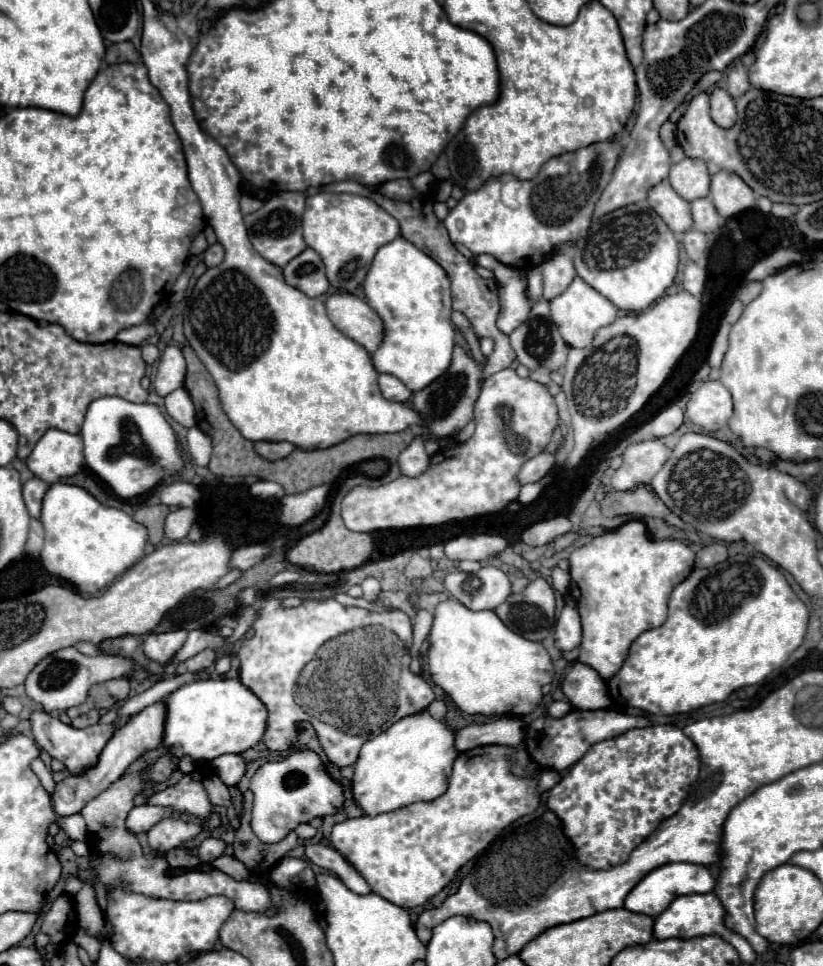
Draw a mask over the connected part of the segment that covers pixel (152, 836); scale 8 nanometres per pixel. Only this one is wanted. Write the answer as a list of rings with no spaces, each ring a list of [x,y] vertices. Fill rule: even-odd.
[[[179,817],[163,819],[149,831],[149,847],[153,853],[165,855],[167,851],[183,845],[185,841],[199,835],[201,827],[195,823],[179,821]]]

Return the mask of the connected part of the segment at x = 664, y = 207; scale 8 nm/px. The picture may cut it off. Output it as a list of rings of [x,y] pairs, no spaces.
[[[665,179],[659,185],[655,185],[649,191],[647,197],[651,209],[663,217],[663,221],[669,225],[669,229],[677,235],[687,233],[693,227],[693,217],[691,217],[691,203],[685,201],[671,189],[671,183]]]

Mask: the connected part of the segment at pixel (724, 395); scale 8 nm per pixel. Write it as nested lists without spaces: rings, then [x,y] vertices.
[[[705,381],[689,399],[685,415],[705,431],[717,431],[727,425],[733,413],[731,393],[721,381]]]

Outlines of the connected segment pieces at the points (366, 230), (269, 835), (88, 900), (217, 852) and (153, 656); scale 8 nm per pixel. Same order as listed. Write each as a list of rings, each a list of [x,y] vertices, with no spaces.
[[[317,193],[307,197],[303,213],[303,237],[307,247],[323,257],[325,273],[337,291],[355,293],[365,281],[377,249],[399,235],[399,223],[375,201],[347,193]]]
[[[295,751],[283,761],[265,763],[253,775],[251,791],[255,793],[251,827],[263,843],[281,841],[297,825],[309,823],[315,817],[331,815],[343,803],[341,785],[329,777],[321,765],[321,759],[313,751]]]
[[[85,883],[83,889],[75,895],[75,909],[79,915],[79,925],[85,927],[91,935],[103,935],[103,913],[95,901],[93,885]]]
[[[205,839],[201,845],[199,845],[199,861],[201,863],[211,863],[215,861],[217,857],[221,857],[225,851],[225,843],[221,839]]]
[[[179,629],[179,631],[169,631],[169,633],[151,633],[145,641],[143,641],[143,651],[151,661],[157,661],[161,665],[167,665],[175,653],[183,647],[187,639],[187,631]]]

